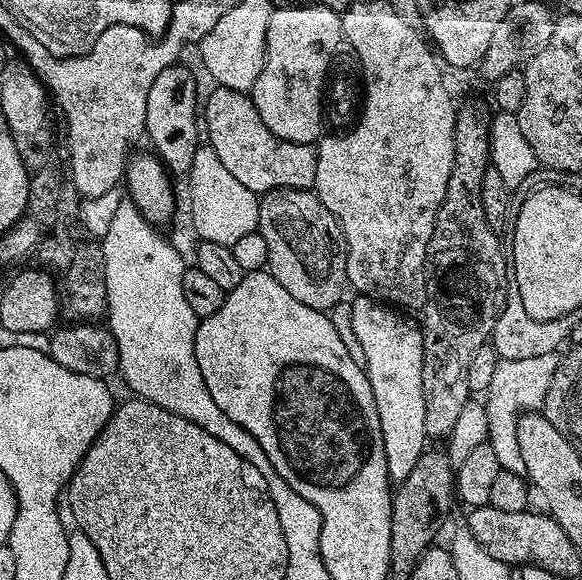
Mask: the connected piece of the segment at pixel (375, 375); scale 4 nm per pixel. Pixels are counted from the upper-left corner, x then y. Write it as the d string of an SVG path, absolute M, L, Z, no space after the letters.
M357 294L350 303L352 329L356 341L364 351L364 370L372 385L377 416L381 431L388 431L384 417L394 415L424 421L424 398L422 396L423 335L419 324L414 324L403 312L376 302L366 295Z

